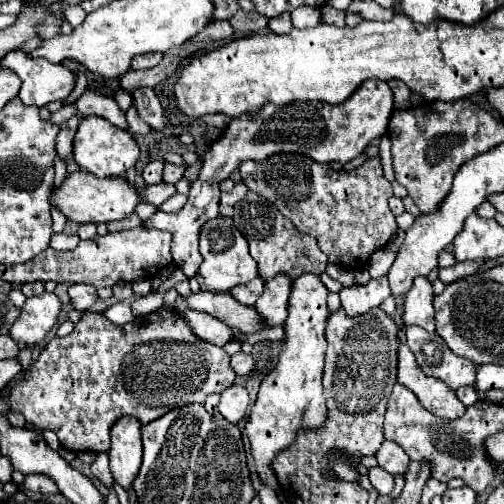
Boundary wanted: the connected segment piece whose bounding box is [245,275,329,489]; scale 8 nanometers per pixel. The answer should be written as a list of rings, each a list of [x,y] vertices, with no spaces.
[[[303,275],[293,281],[291,285],[291,297],[289,297],[289,317],[283,325],[285,329],[285,341],[279,353],[277,367],[267,373],[267,377],[261,381],[257,401],[249,413],[249,419],[245,423],[245,431],[251,441],[251,453],[259,471],[259,477],[269,487],[277,489],[277,477],[271,471],[271,461],[275,459],[275,453],[279,449],[289,447],[299,427],[317,429],[327,419],[327,407],[321,387],[321,375],[323,375],[323,361],[325,361],[325,323],[329,317],[327,309],[327,287],[321,283],[317,275]]]

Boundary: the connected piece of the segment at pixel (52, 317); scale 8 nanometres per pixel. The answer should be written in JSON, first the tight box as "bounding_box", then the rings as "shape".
{"bounding_box":[11,293,61,343],"shape":[[[55,293],[29,297],[21,309],[19,319],[11,325],[11,337],[23,343],[41,343],[53,323],[57,323],[61,301]]]}

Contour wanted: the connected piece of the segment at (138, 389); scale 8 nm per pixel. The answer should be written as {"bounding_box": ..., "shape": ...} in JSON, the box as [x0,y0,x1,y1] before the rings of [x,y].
{"bounding_box":[9,309,235,453],"shape":[[[159,309],[155,313],[149,313],[149,315],[143,315],[143,317],[135,317],[131,323],[119,327],[119,325],[113,325],[103,313],[97,313],[97,311],[85,311],[79,319],[79,323],[75,323],[73,331],[67,335],[67,337],[53,337],[47,347],[39,353],[39,359],[31,365],[29,369],[29,375],[17,383],[13,389],[11,389],[11,399],[9,399],[9,407],[11,411],[17,411],[25,417],[27,423],[33,423],[37,429],[51,429],[57,433],[59,437],[59,443],[69,449],[69,451],[75,451],[75,453],[81,453],[81,451],[109,451],[109,429],[111,425],[115,423],[115,419],[123,417],[123,415],[131,415],[131,417],[137,417],[141,423],[149,423],[161,415],[165,415],[167,411],[171,409],[177,409],[177,407],[185,407],[185,405],[191,405],[191,403],[203,403],[207,395],[211,393],[223,393],[231,383],[235,381],[235,371],[231,369],[229,365],[229,355],[223,351],[223,347],[217,347],[217,345],[211,345],[207,341],[201,341],[197,339],[191,329],[187,327],[187,323],[173,311],[169,309]]]}

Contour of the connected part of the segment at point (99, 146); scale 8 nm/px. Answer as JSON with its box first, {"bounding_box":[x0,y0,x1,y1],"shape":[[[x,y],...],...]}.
{"bounding_box":[73,117,139,177],"shape":[[[83,117],[73,141],[73,157],[83,171],[89,171],[97,177],[121,177],[137,163],[139,145],[129,131],[119,129],[101,117]]]}

